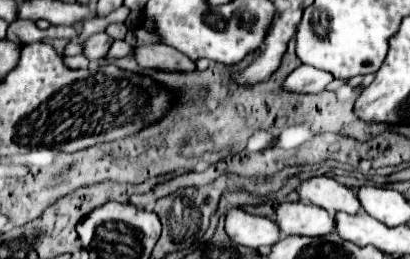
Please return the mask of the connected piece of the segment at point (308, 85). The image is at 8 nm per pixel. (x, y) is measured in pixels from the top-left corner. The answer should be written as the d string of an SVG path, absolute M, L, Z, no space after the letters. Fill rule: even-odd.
M299 65L281 85L281 91L289 91L289 93L321 93L325 89L325 85L333 79L333 75L317 69L317 67L309 67L309 65Z

